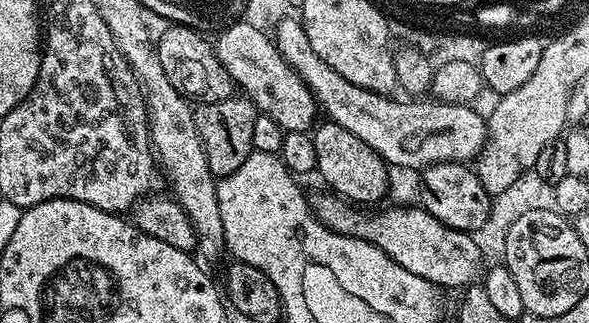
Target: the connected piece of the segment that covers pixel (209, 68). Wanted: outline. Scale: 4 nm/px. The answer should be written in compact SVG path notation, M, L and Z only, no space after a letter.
M169 24L169 28L157 40L160 63L164 73L176 91L187 100L198 103L214 103L233 96L236 86L214 53L213 44L206 41L197 28L186 24Z

